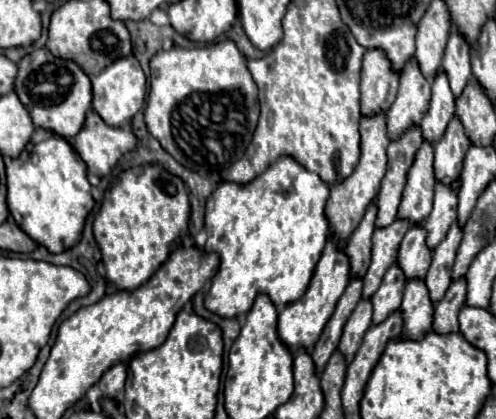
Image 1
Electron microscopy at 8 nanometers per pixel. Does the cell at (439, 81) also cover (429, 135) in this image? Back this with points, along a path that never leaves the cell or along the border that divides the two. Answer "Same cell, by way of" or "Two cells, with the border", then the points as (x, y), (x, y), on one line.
Same cell, by way of (435, 135)

